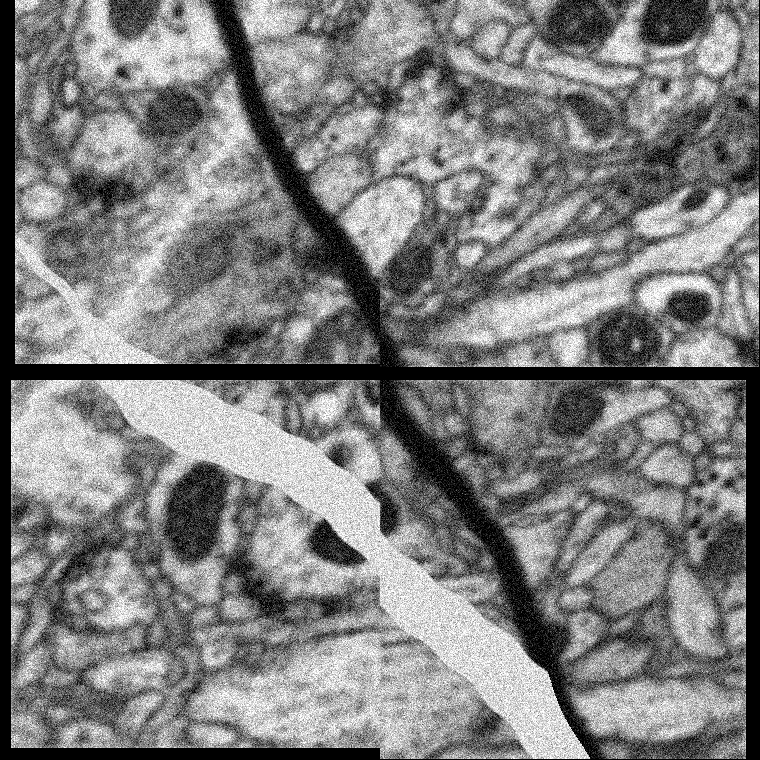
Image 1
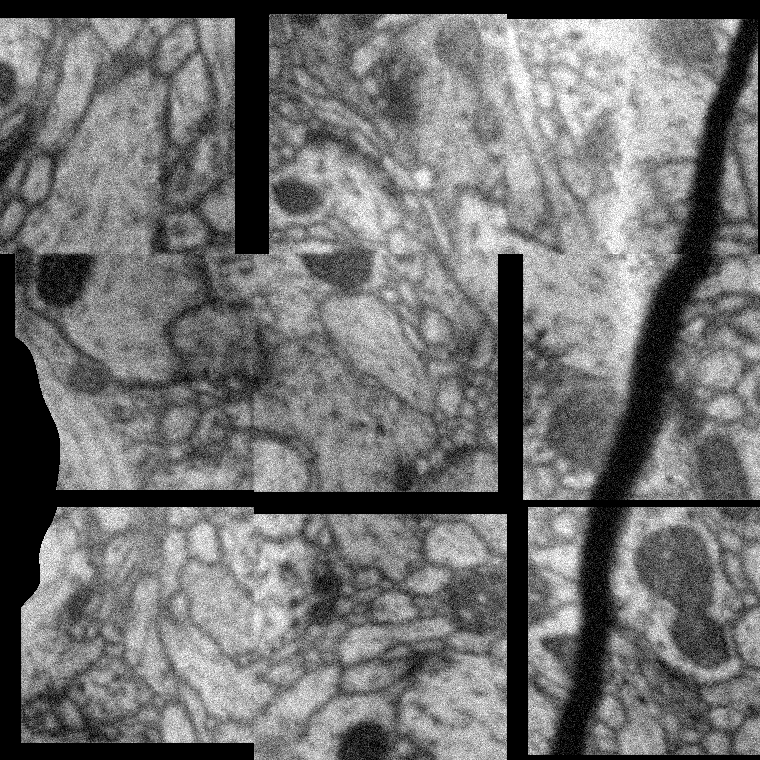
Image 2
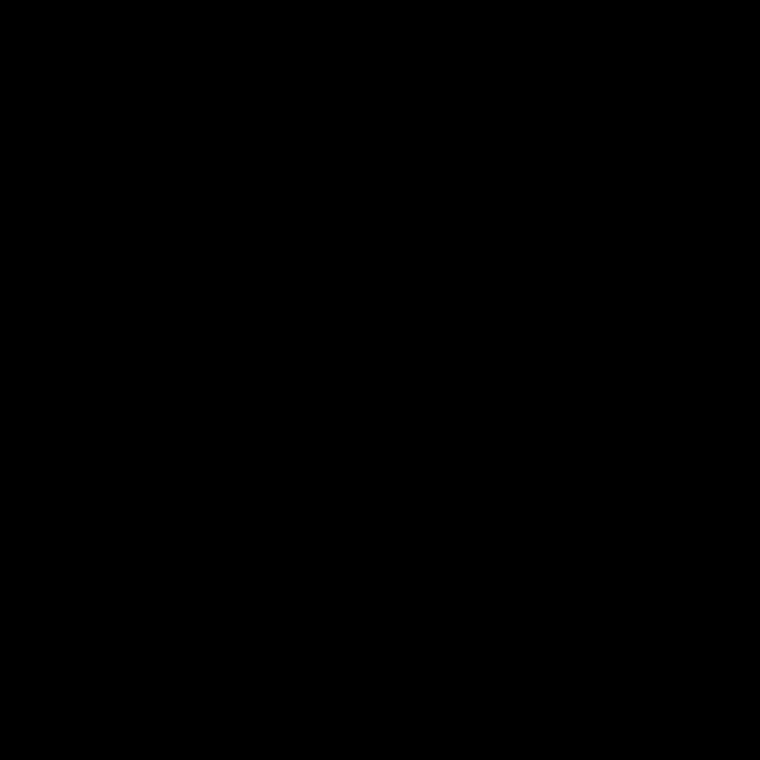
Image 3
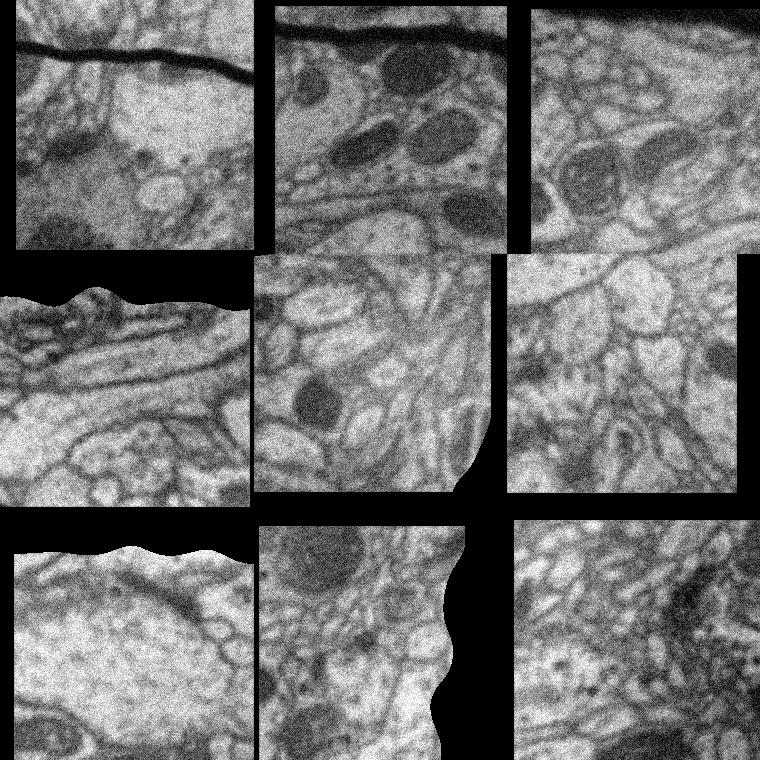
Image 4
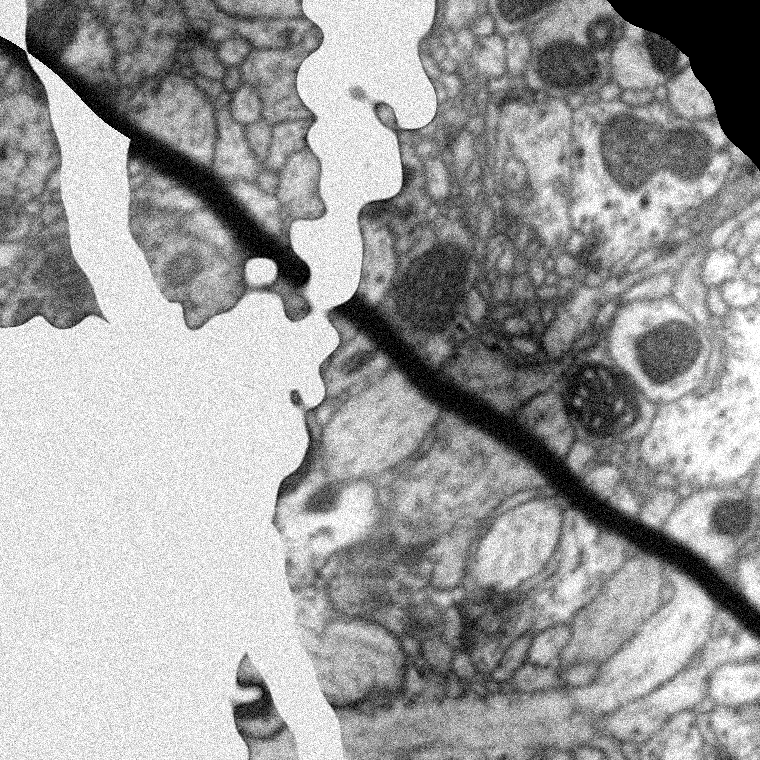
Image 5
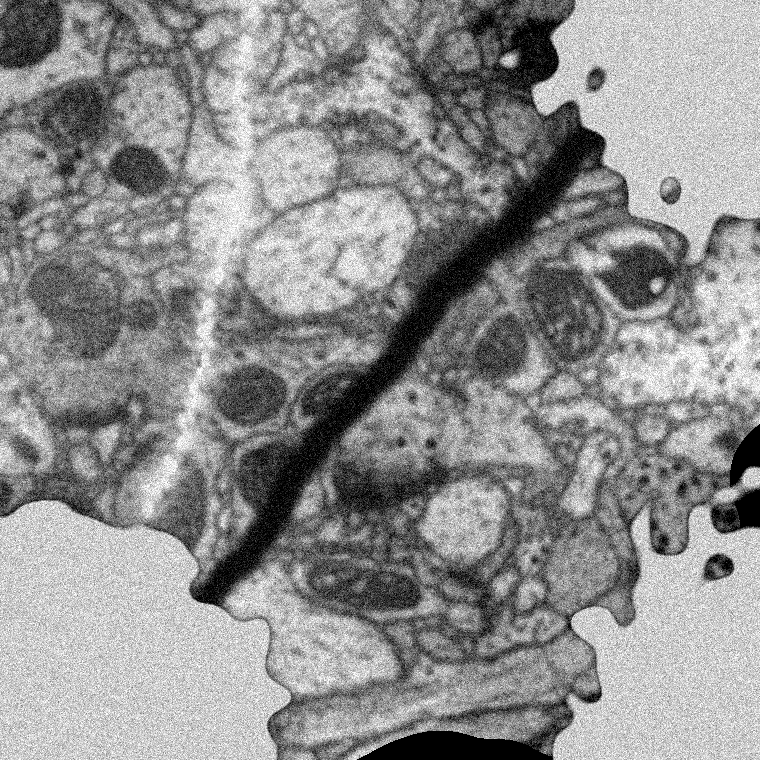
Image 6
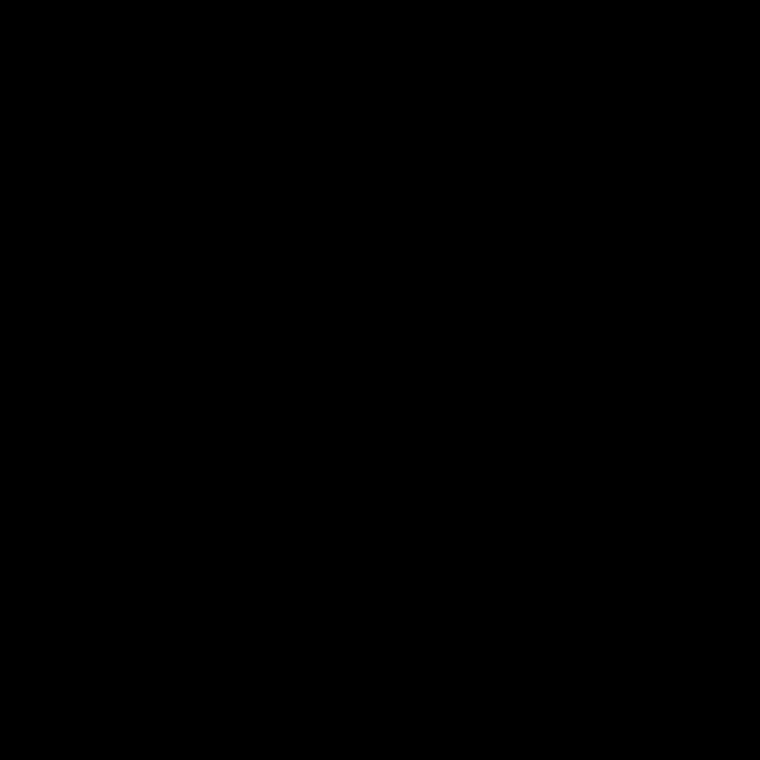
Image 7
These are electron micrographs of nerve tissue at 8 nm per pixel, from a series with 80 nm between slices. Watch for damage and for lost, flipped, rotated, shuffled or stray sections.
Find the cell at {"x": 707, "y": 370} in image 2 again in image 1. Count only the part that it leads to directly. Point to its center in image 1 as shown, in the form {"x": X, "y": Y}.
{"x": 493, "y": 37}

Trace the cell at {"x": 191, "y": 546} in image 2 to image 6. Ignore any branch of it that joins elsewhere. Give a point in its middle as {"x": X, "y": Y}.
{"x": 532, "y": 594}

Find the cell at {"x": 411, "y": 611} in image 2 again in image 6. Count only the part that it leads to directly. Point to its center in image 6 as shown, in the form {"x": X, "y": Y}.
{"x": 589, "y": 413}

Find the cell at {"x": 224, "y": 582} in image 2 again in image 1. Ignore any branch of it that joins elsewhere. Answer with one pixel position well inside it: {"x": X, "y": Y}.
{"x": 635, "y": 578}

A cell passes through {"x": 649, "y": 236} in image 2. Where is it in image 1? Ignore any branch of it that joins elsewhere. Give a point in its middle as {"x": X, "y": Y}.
{"x": 332, "y": 188}

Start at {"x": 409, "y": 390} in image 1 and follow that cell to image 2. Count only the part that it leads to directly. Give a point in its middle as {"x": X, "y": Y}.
{"x": 373, "y": 336}

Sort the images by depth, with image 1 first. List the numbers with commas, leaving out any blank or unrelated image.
1, 4, 6, 5, 2

